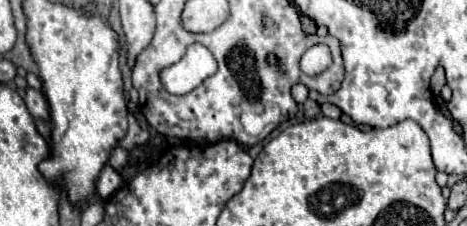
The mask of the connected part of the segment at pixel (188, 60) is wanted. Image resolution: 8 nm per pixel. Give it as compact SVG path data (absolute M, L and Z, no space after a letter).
M201 43L195 47L199 47L199 51L189 51L181 59L181 63L175 63L161 71L163 87L171 95L183 95L193 91L199 83L203 83L203 79L211 77L217 71L217 63L211 51Z

